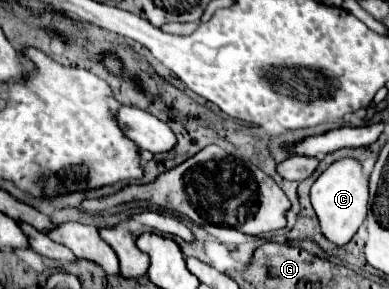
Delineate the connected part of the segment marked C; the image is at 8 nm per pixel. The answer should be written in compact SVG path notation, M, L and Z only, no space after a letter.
M342 158L338 162L334 162L330 168L326 168L318 176L318 180L312 184L310 198L312 198L312 206L316 210L316 216L320 220L320 228L324 232L324 236L338 246L350 242L366 218L368 180L370 178L364 174L364 168L356 158Z

